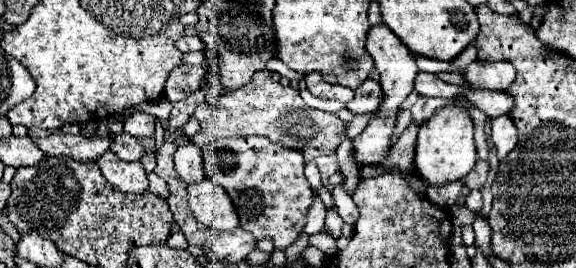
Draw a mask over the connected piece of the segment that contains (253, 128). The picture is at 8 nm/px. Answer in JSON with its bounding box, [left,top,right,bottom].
[192,70,348,162]

